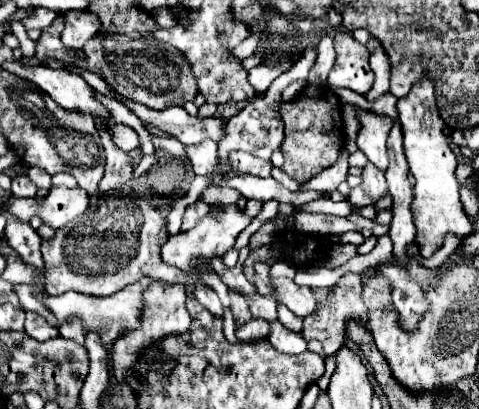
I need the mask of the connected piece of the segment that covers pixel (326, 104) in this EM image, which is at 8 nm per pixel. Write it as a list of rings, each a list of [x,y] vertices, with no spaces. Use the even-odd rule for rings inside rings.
[[[306,86],[298,94],[298,98],[294,98],[292,104],[284,104],[282,120],[284,120],[284,134],[286,134],[282,142],[282,154],[284,154],[282,170],[290,178],[294,178],[298,184],[304,184],[336,162],[344,144],[340,132],[342,118],[340,118],[338,98],[328,86],[320,86],[320,88]]]

